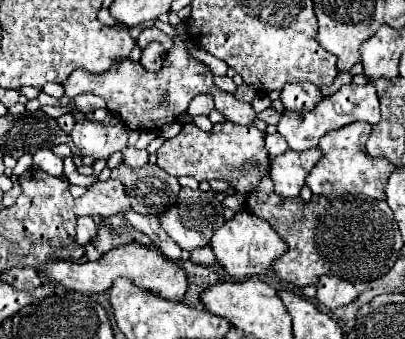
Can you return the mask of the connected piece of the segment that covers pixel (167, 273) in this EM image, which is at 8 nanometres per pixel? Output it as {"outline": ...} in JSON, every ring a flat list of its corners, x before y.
{"outline":[[130,244,130,246,122,246,116,248,108,254,104,254,100,260,96,262,66,262,66,260,58,260,52,262,44,268,44,276,48,280,54,280,58,284,62,284,68,290,80,290,86,294,98,294,98,292,106,292,112,282,122,276,128,278,132,284,140,286,142,290,148,290,152,294,158,294,160,298,168,298,168,300,182,300,188,280,186,274,168,258,164,258,162,252,158,252,156,248,142,248,138,244]]}

